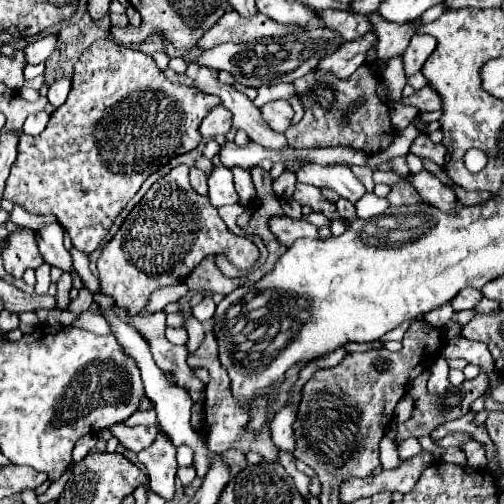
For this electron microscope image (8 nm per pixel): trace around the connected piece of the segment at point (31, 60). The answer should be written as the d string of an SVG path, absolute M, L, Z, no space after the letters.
M49 34L49 36L43 36L39 40L35 40L33 44L29 44L25 48L25 56L27 56L27 64L39 64L39 62L45 62L53 50L57 46L57 34Z

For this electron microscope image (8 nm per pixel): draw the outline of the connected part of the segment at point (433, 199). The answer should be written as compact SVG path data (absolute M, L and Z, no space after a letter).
M421 170L419 174L411 176L411 184L417 188L417 192L427 200L427 204L439 208L445 214L453 214L457 208L455 192L447 188L437 176L433 176L427 170Z

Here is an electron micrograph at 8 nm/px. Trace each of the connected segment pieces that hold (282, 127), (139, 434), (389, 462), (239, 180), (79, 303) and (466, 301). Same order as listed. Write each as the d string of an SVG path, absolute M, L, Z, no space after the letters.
M273 100L261 108L261 114L273 130L285 132L289 128L289 122L291 122L295 112L287 100Z
M119 423L111 426L109 430L113 432L114 437L119 438L133 452L135 452L135 446L149 446L157 438L157 426L149 426L149 428L135 426L135 428L129 428L124 423Z
M383 436L381 438L381 466L385 470L391 470L391 468L397 468L399 464L401 464L401 458L397 454L393 440L389 436Z
M233 168L233 176L235 176L235 188L239 194L239 204L247 206L255 200L255 186L251 182L251 174L243 168Z
M81 290L79 298L77 298L75 302L71 302L71 304L69 304L69 310L71 310L71 312L77 312L77 314L81 314L81 312L87 312L87 308L89 308L91 304L93 304L91 296L89 296L87 292L83 292L83 290Z
M461 290L461 292L451 300L451 306L453 306L455 312L467 310L467 308L475 308L481 298L483 298L481 290Z

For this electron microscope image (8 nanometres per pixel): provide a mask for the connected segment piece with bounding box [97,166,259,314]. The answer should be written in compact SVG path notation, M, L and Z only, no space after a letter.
M177 166L159 178L101 250L99 284L127 314L141 312L153 290L183 282L205 256L225 254L239 270L251 270L259 258L257 246L245 237L233 236L209 198L191 190L187 174L187 166Z

